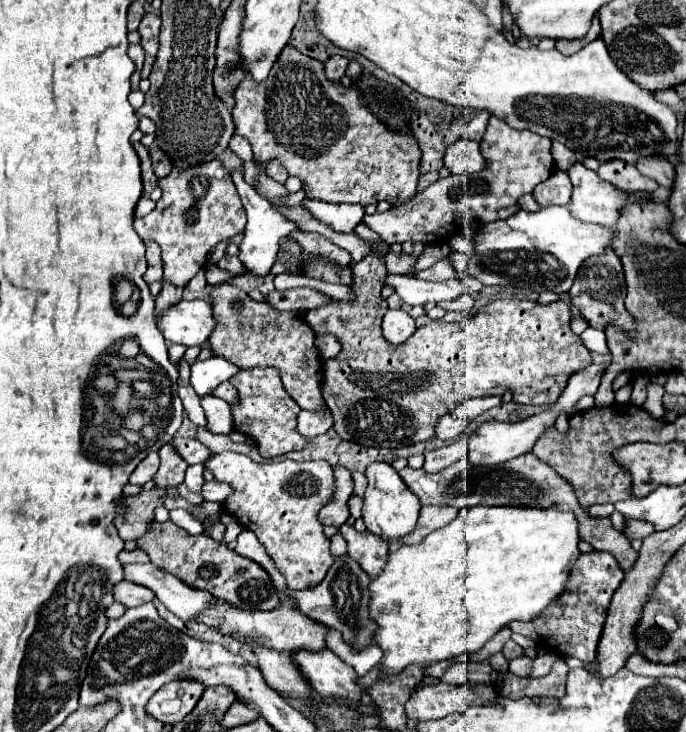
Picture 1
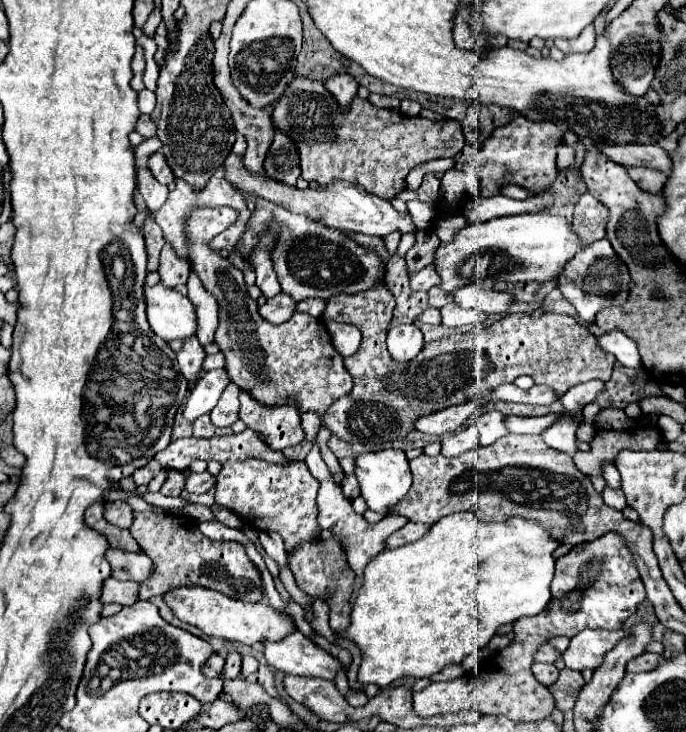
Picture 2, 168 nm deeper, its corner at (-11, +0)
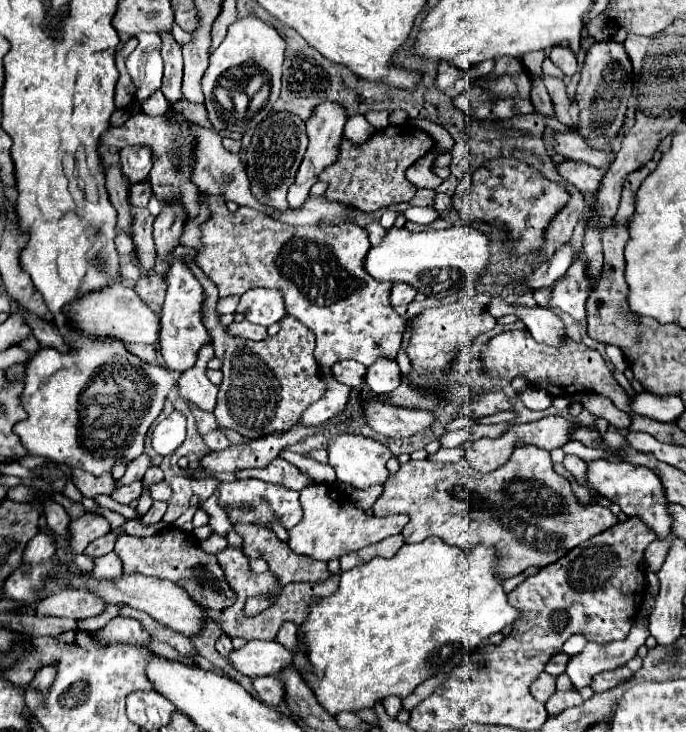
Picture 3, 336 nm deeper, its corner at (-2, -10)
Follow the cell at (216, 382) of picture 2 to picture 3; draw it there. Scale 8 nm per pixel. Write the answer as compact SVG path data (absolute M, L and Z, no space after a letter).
M174 410L166 420L162 420L156 426L154 438L152 438L152 448L160 456L168 456L184 442L184 438L186 438L186 416L178 410Z

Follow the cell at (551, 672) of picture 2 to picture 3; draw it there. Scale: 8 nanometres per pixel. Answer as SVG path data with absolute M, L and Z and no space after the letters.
M542 672L542 674L530 684L530 692L532 692L532 696L534 696L538 702L546 702L546 700L554 694L554 690L556 690L556 680L554 680L554 676L550 676L550 674L546 674L546 672Z

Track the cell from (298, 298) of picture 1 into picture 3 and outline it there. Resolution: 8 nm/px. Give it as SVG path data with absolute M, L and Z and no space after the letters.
M232 322L230 326L230 334L240 336L240 338L248 338L248 340L266 340L268 338L268 328L266 326L258 326L252 322Z

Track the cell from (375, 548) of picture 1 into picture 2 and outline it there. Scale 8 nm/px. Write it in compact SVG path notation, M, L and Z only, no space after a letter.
M305 412L301 414L301 420L303 420L303 428L307 432L307 440L313 442L313 450L307 454L305 458L305 464L309 468L309 472L319 480L319 494L317 494L317 506L319 506L319 528L321 530L329 530L341 544L343 544L343 550L345 550L345 556L347 556L347 564L349 568L357 574L357 578L361 578L363 574L363 568L367 566L367 560L371 560L371 556L379 554L379 550L383 550L383 540L389 538L395 530L399 530L401 526L405 526L409 520L405 516L397 516L397 514L391 514L391 516L385 516L381 522L377 524L369 524L361 514L357 514L351 506L351 500L343 496L341 492L341 486L335 484L327 464L323 462L321 458L321 452L319 452L319 446L315 444L315 436L319 432L319 416L317 412Z

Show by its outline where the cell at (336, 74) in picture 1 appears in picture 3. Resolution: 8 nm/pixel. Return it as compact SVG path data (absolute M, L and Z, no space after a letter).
M322 102L318 108L314 108L314 114L310 114L310 118L306 120L306 132L308 132L308 150L304 154L304 160L300 164L300 170L296 174L296 182L290 186L288 190L288 204L292 208L298 208L304 204L304 200L310 194L310 188L318 182L318 174L330 166L336 156L338 156L338 144L342 140L342 132L344 132L344 124L346 124L348 116L346 110L342 110L342 106L338 106L336 102Z

